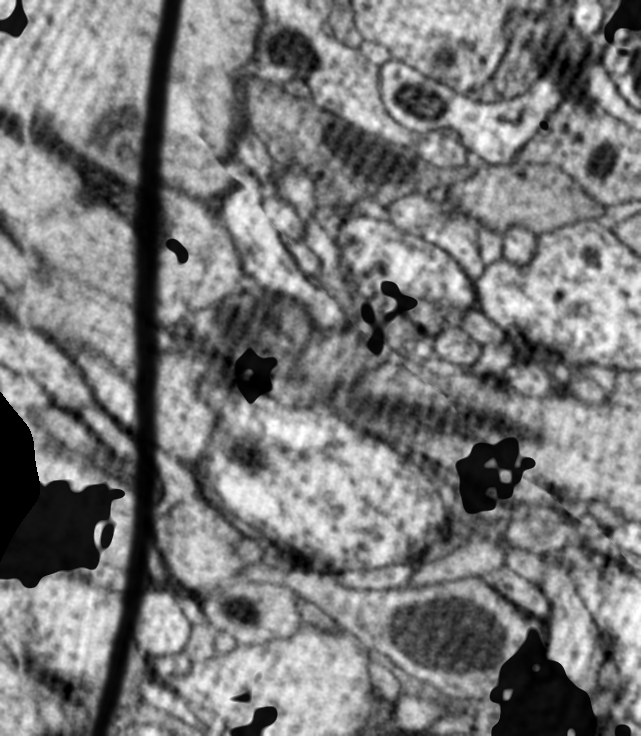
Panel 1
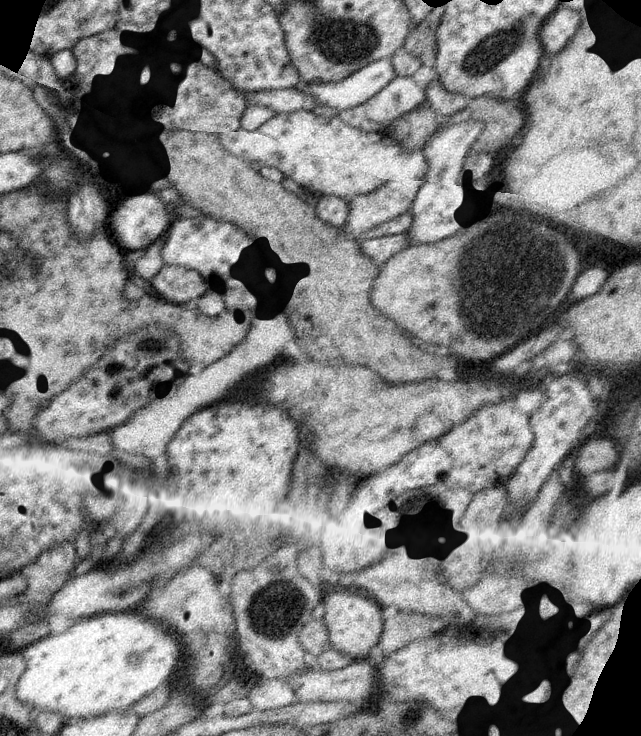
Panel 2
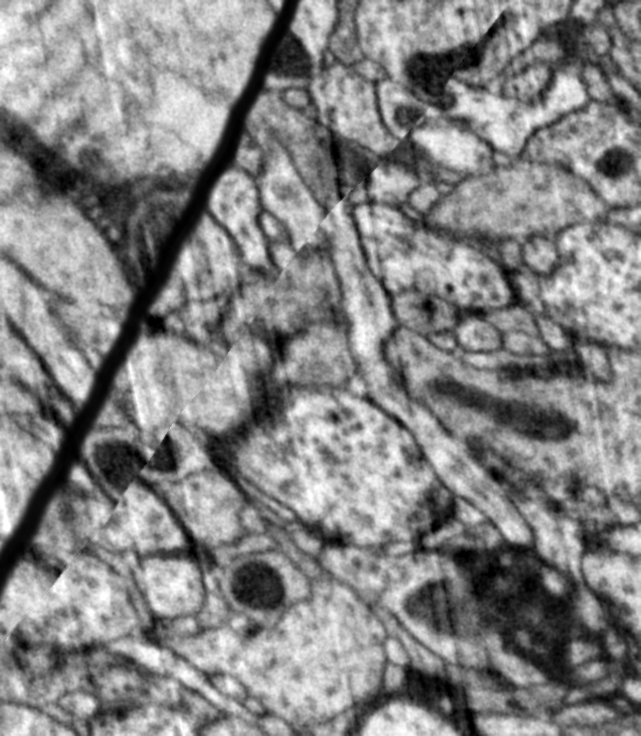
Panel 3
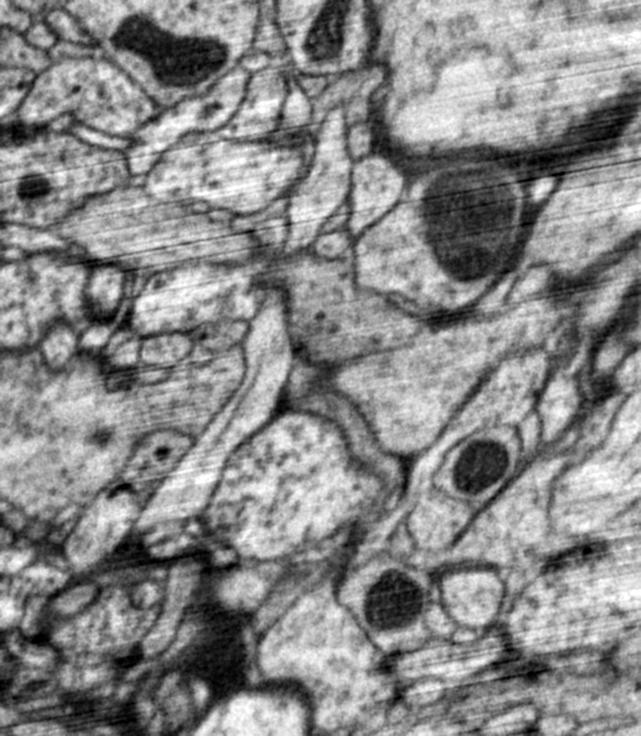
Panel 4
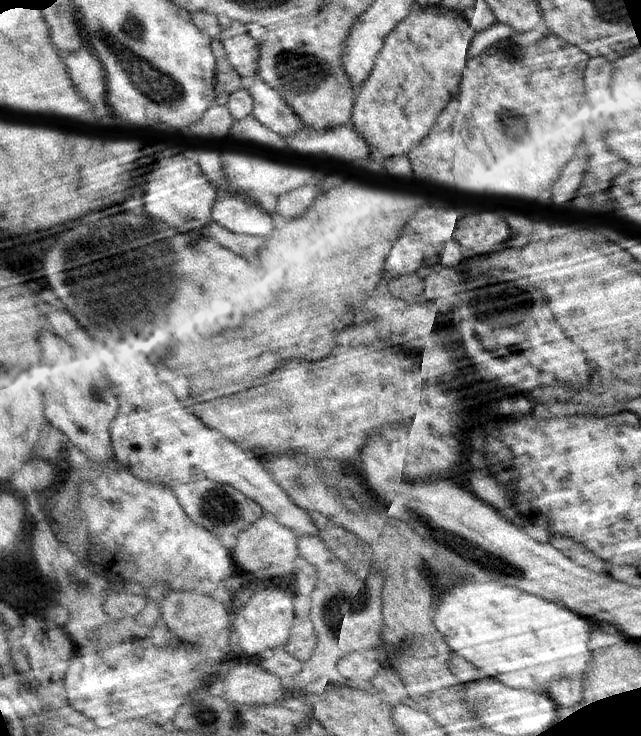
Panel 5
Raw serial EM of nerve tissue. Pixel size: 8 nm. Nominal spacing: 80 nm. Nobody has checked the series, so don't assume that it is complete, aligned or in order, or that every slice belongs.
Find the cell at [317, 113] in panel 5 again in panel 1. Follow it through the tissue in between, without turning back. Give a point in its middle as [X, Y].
[449, 25]

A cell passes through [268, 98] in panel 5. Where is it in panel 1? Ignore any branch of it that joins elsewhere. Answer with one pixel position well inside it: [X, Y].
[497, 131]

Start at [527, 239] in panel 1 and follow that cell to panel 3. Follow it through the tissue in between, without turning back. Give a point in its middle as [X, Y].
[541, 256]

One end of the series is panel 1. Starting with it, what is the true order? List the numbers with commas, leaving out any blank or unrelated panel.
1, 3, 4, 2, 5

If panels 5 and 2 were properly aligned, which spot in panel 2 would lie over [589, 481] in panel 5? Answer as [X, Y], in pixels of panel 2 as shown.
[42, 505]

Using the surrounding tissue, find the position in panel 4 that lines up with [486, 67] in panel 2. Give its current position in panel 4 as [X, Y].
[333, 30]

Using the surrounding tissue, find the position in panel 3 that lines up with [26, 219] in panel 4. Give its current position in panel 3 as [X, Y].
[620, 203]

